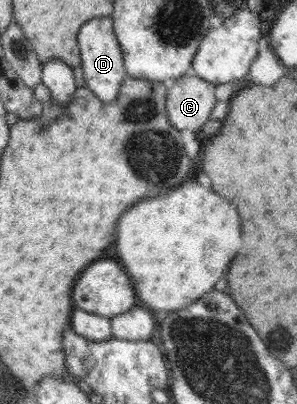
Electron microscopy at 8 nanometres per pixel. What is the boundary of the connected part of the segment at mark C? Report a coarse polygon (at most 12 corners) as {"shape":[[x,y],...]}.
{"shape":[[192,73],[165,104],[179,131],[211,119],[218,87]]}

